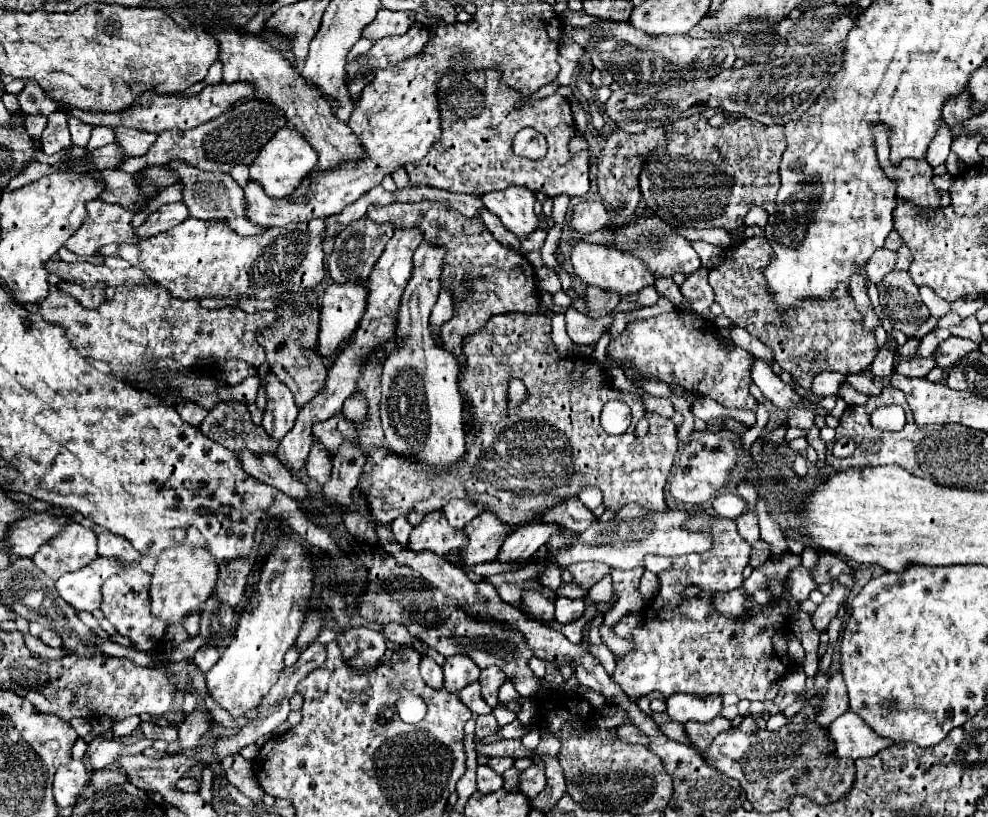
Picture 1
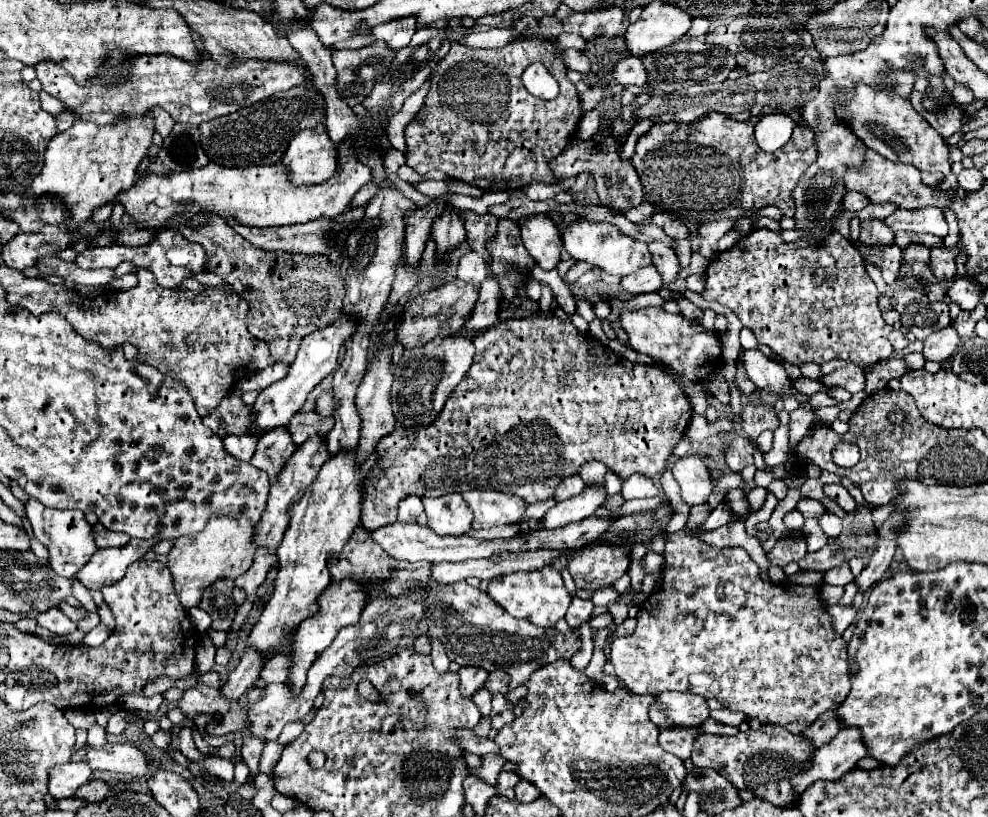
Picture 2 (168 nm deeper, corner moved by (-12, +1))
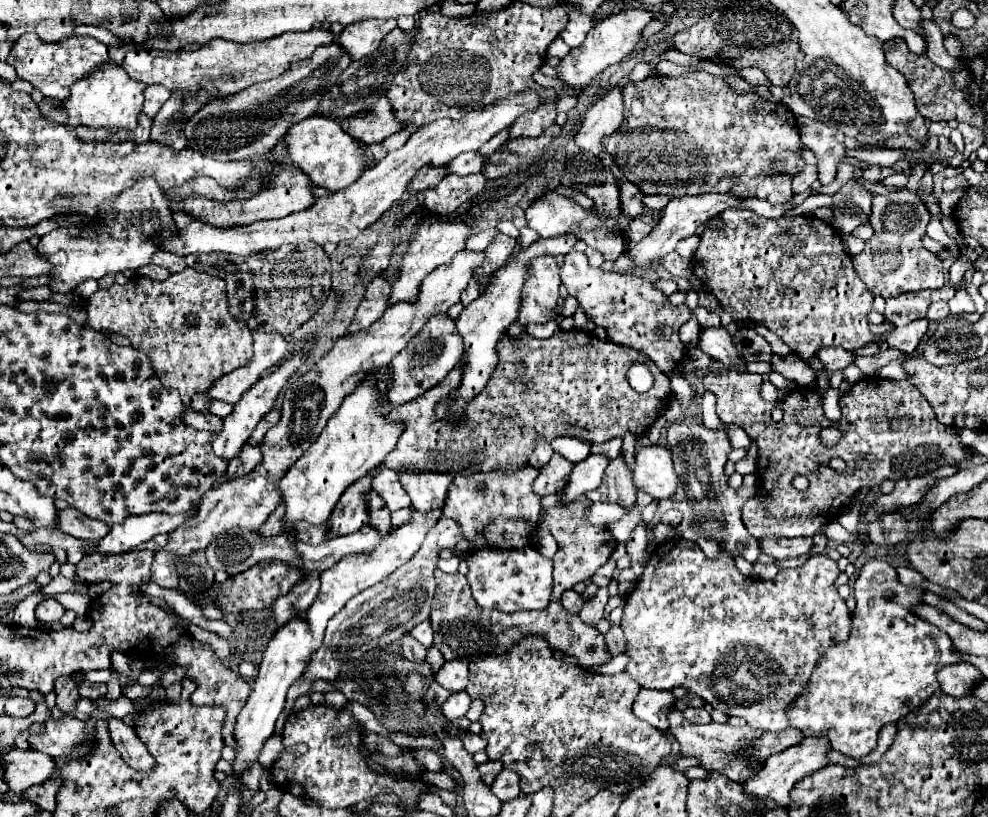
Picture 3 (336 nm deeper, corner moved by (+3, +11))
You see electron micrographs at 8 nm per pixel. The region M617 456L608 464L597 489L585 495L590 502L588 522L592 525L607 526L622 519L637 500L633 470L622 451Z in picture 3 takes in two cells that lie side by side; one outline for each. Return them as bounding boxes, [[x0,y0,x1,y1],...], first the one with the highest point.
[[585,451,637,510],[588,502,629,526]]

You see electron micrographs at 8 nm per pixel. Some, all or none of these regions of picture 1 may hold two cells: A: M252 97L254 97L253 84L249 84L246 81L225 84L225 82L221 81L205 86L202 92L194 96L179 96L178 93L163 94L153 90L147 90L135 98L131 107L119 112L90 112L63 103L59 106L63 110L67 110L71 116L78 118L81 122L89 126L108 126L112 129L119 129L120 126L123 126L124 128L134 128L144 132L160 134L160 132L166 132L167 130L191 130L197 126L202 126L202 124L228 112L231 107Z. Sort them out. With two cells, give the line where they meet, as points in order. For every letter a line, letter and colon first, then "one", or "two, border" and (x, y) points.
A: one

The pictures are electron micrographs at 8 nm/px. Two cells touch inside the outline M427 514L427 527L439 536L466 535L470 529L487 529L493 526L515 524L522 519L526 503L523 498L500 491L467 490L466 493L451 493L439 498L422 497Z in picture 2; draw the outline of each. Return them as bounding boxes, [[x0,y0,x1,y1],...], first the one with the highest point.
[[462,490,526,529],[422,493,473,536]]

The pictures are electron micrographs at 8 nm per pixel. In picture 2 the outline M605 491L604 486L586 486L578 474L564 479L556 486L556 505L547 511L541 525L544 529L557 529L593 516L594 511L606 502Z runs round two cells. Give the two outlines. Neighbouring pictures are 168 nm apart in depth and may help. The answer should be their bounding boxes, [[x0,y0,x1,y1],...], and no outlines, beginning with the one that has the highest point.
[[554,474,586,501],[541,486,606,529]]

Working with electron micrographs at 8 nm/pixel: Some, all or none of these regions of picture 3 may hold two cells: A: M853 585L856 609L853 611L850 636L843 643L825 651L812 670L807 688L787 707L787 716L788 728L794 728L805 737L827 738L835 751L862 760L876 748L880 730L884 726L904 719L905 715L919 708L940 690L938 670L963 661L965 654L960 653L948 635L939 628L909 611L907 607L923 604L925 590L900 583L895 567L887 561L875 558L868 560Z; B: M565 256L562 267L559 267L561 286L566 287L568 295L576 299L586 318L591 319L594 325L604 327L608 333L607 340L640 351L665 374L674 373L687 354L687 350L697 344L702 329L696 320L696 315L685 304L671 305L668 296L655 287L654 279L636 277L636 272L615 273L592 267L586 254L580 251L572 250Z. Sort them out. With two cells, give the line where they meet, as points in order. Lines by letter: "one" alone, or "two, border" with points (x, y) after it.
A: one
B: two, border (692, 313), (678, 329), (679, 340), (687, 349)

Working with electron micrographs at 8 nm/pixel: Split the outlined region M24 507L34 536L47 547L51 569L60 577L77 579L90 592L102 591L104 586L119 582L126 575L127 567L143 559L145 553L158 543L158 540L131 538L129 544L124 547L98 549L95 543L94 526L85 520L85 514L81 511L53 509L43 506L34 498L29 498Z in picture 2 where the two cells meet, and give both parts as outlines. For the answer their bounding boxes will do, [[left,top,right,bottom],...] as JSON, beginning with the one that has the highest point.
[[24,498,98,578],[74,538,158,592]]

